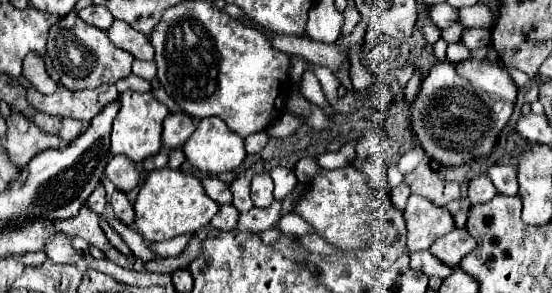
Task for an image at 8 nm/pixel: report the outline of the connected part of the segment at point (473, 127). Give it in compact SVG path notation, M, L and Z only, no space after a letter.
M468 59L460 63L440 61L422 79L418 95L410 103L410 133L424 153L442 167L460 167L486 157L516 107L516 85L498 63Z

